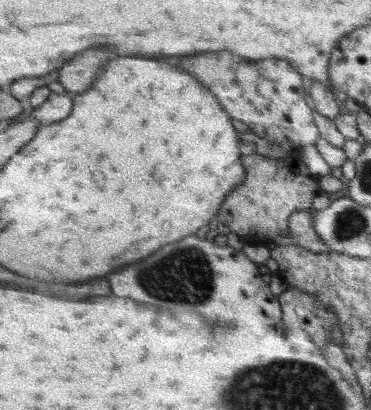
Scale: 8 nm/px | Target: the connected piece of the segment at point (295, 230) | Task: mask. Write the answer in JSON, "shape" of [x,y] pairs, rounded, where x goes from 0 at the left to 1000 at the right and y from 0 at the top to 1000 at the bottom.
{"shape":[[[809,512],[776,532],[776,573],[792,598],[825,605],[838,615],[887,615],[892,607],[857,578],[838,544],[849,512]]]}

